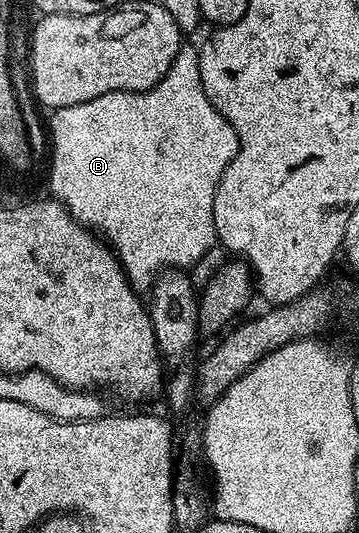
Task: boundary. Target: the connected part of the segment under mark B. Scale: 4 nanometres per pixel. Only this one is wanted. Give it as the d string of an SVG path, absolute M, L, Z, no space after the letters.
M181 46L178 54L174 58L174 62L161 80L149 92L111 92L110 94L102 94L102 98L94 98L90 102L82 102L78 106L66 106L65 108L57 108L51 113L52 116L52 173L48 176L48 185L50 192L59 192L60 196L66 199L73 214L73 218L79 222L84 228L95 230L106 241L109 248L116 253L117 260L123 266L125 274L128 275L128 282L131 287L137 290L151 289L155 284L157 276L162 272L169 270L188 270L191 269L191 264L196 264L208 251L211 250L212 244L217 243L216 231L214 230L214 194L218 182L222 178L222 174L226 170L226 166L230 166L230 162L238 154L240 143L238 142L238 134L234 130L234 126L230 126L230 122L226 122L226 118L222 118L222 114L218 114L216 107L210 102L210 98L206 98L206 90L202 90L202 74L200 73L200 54L195 47Z

